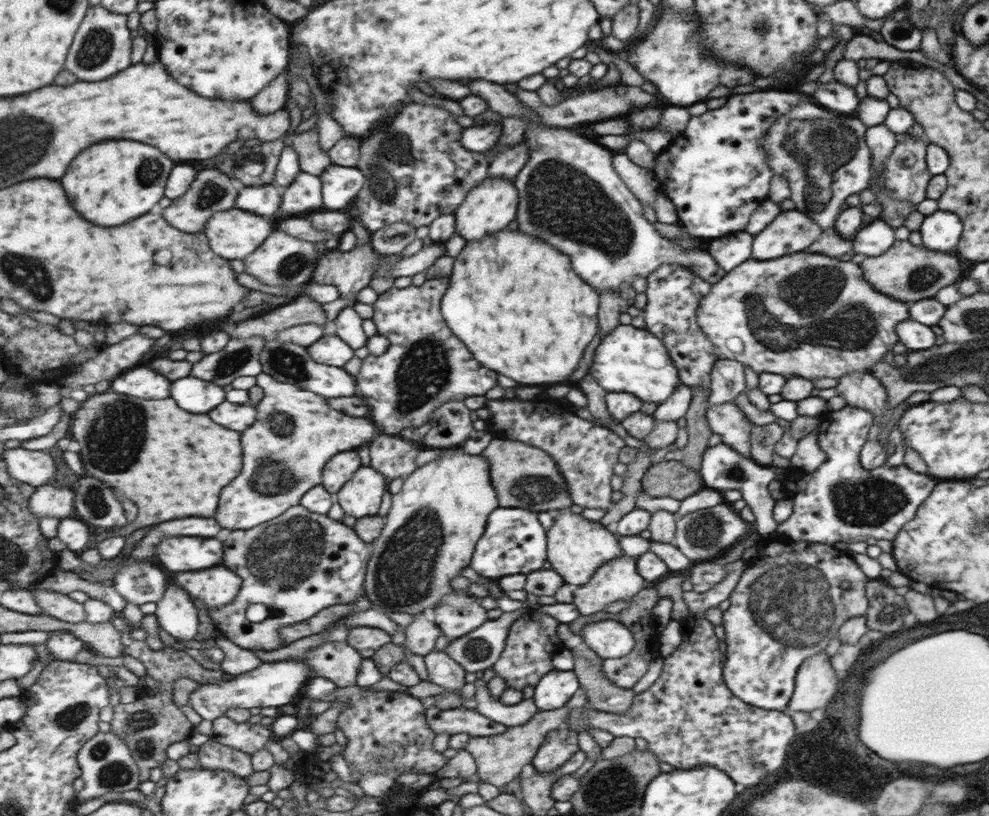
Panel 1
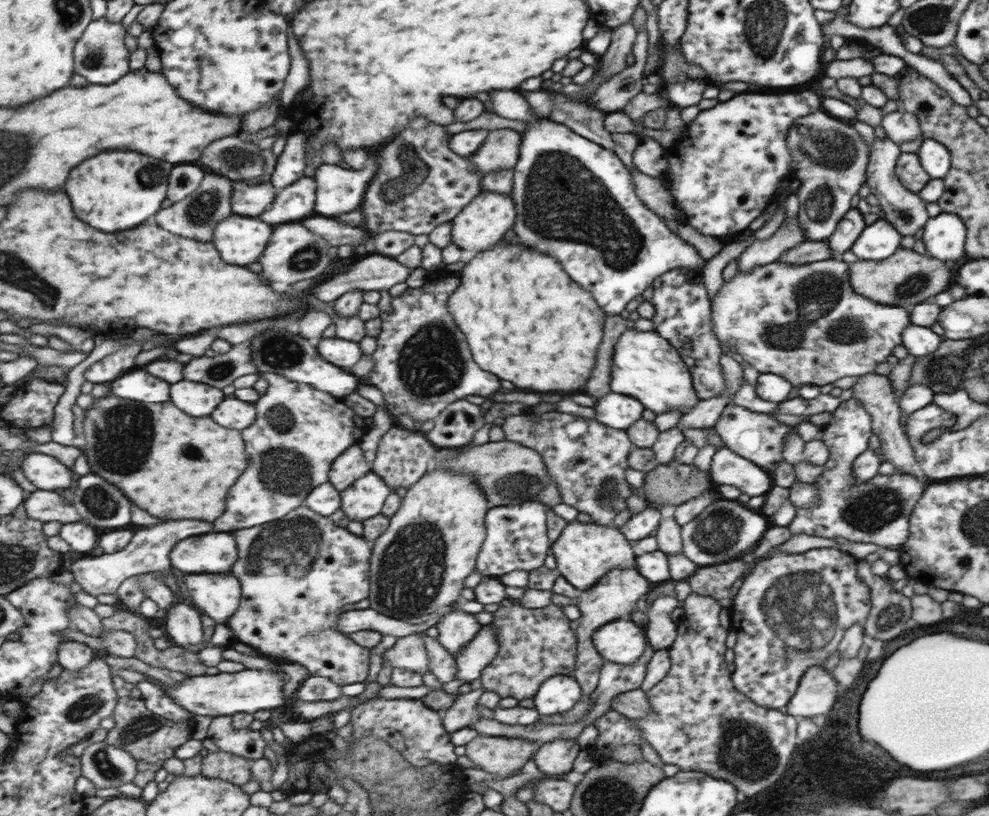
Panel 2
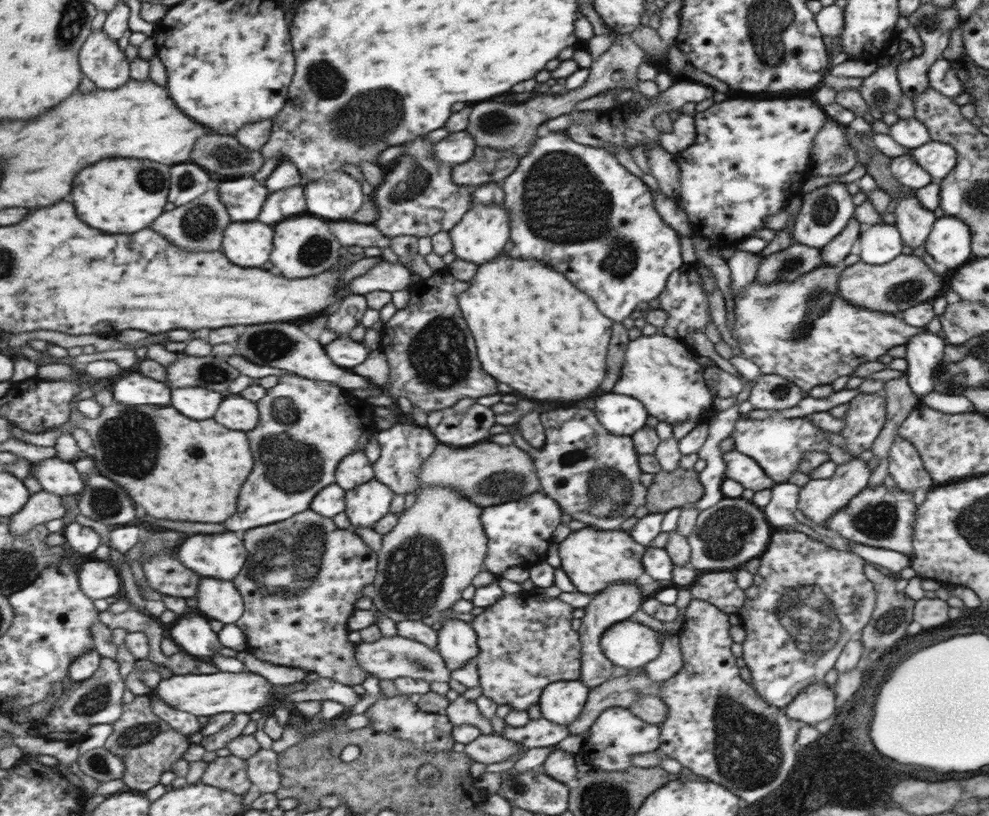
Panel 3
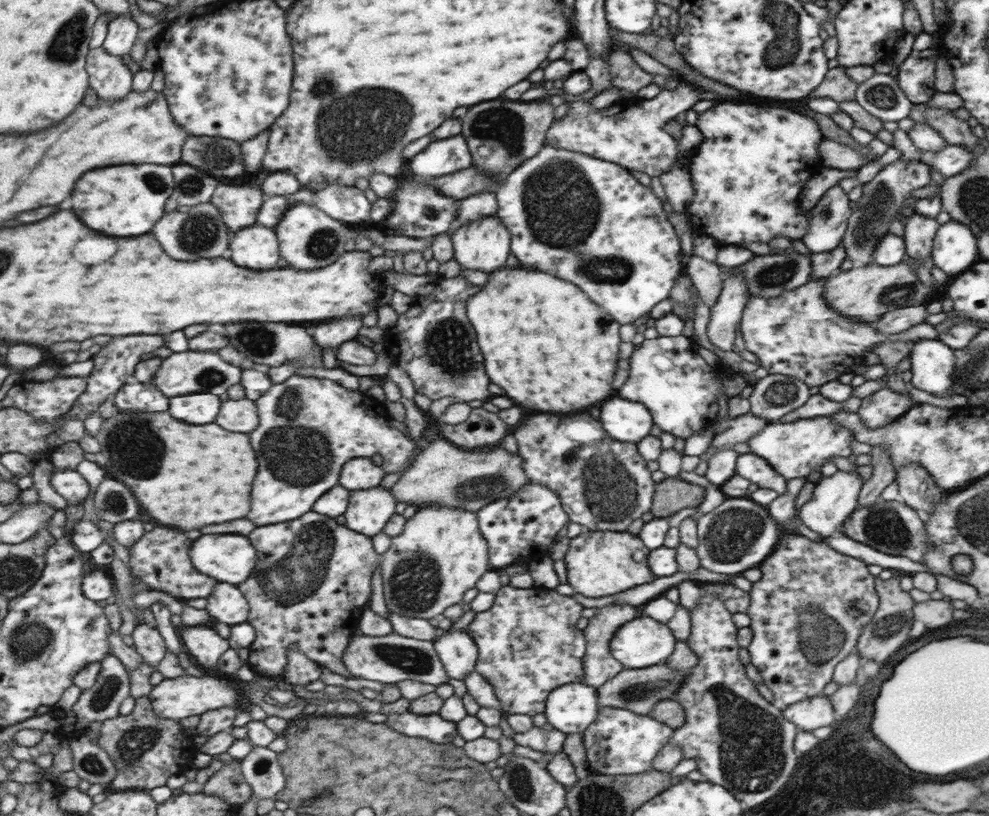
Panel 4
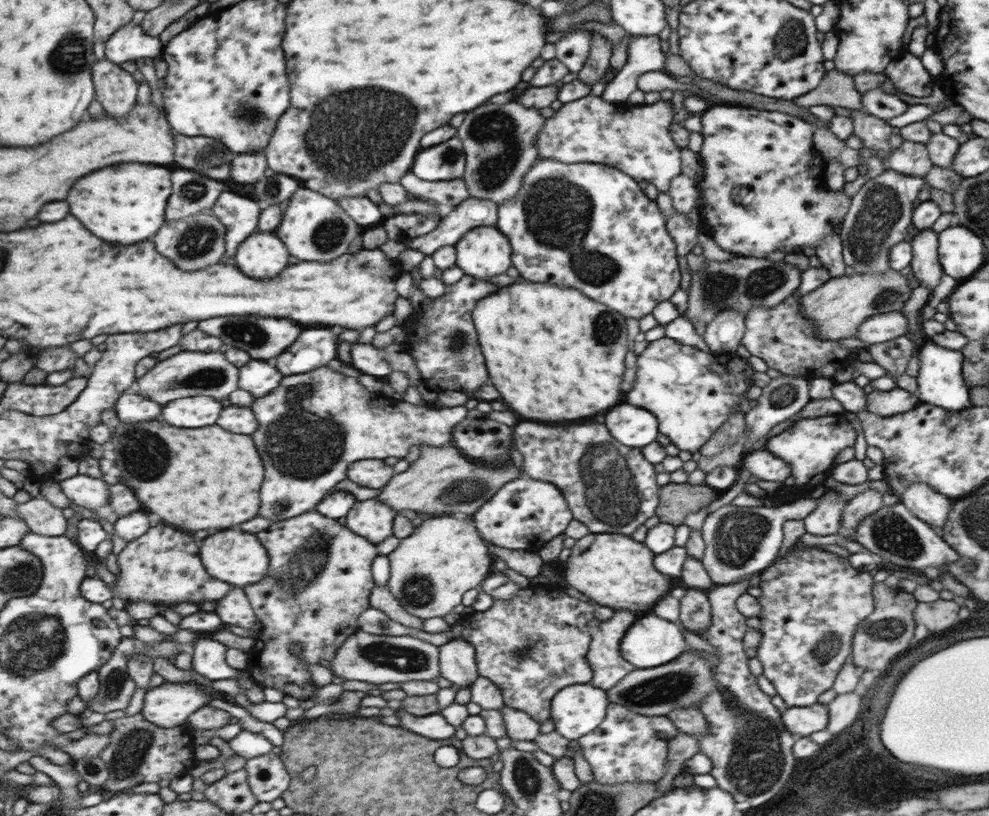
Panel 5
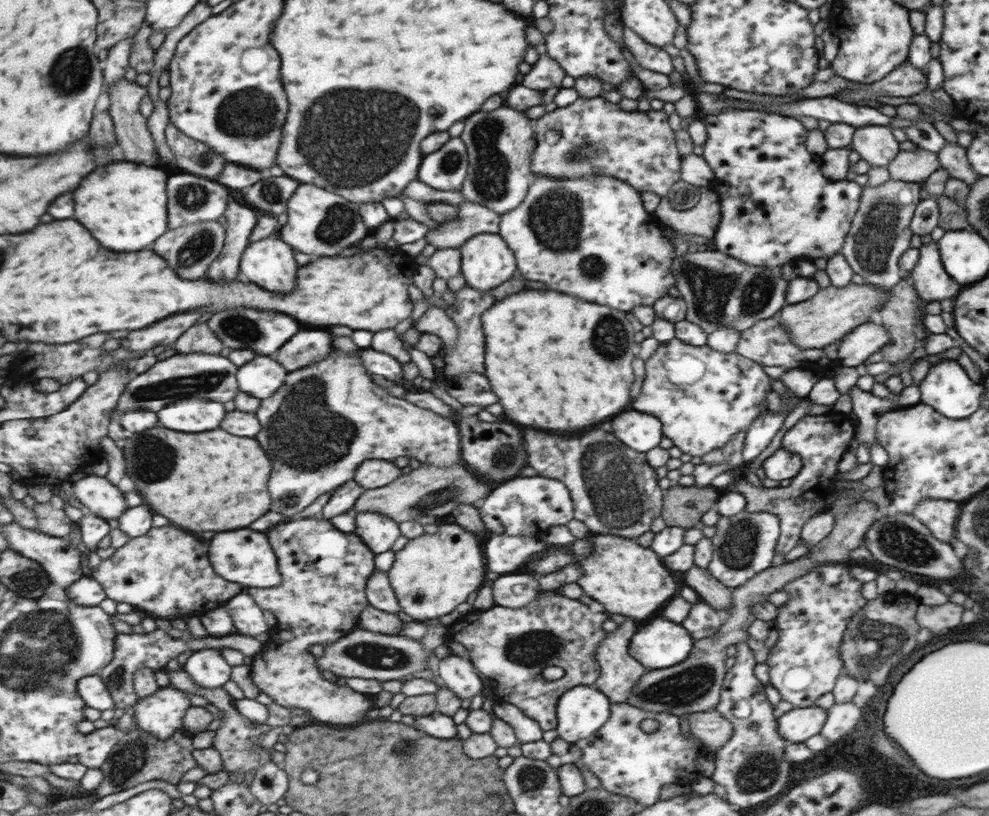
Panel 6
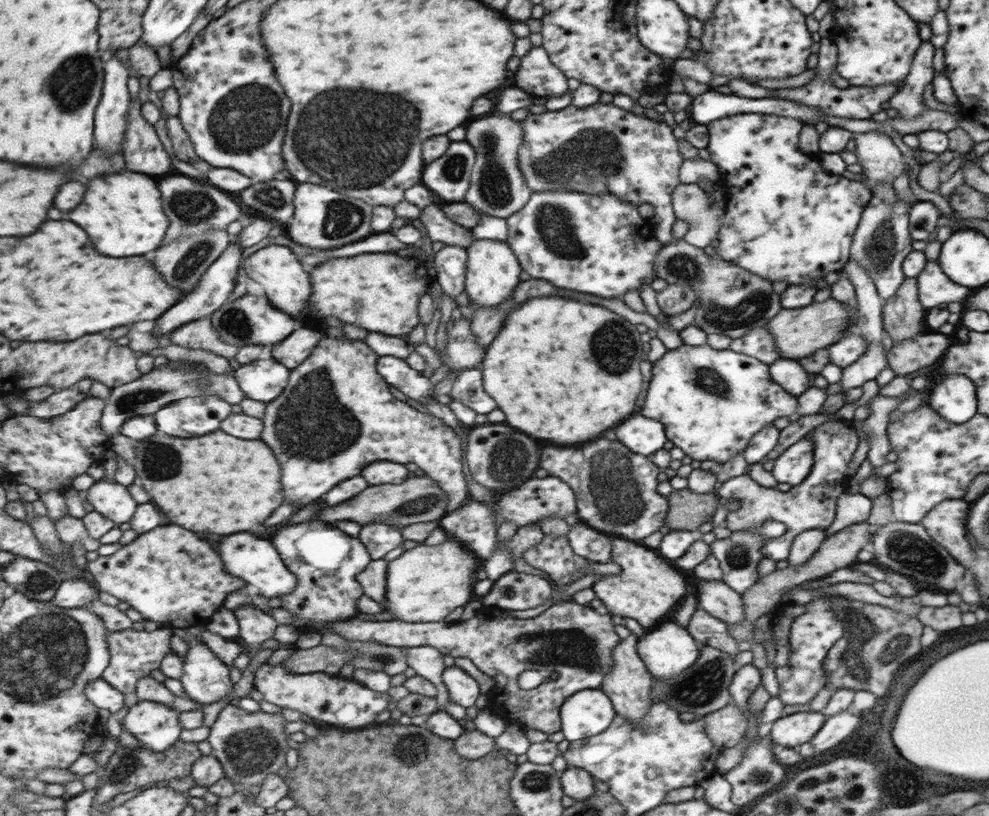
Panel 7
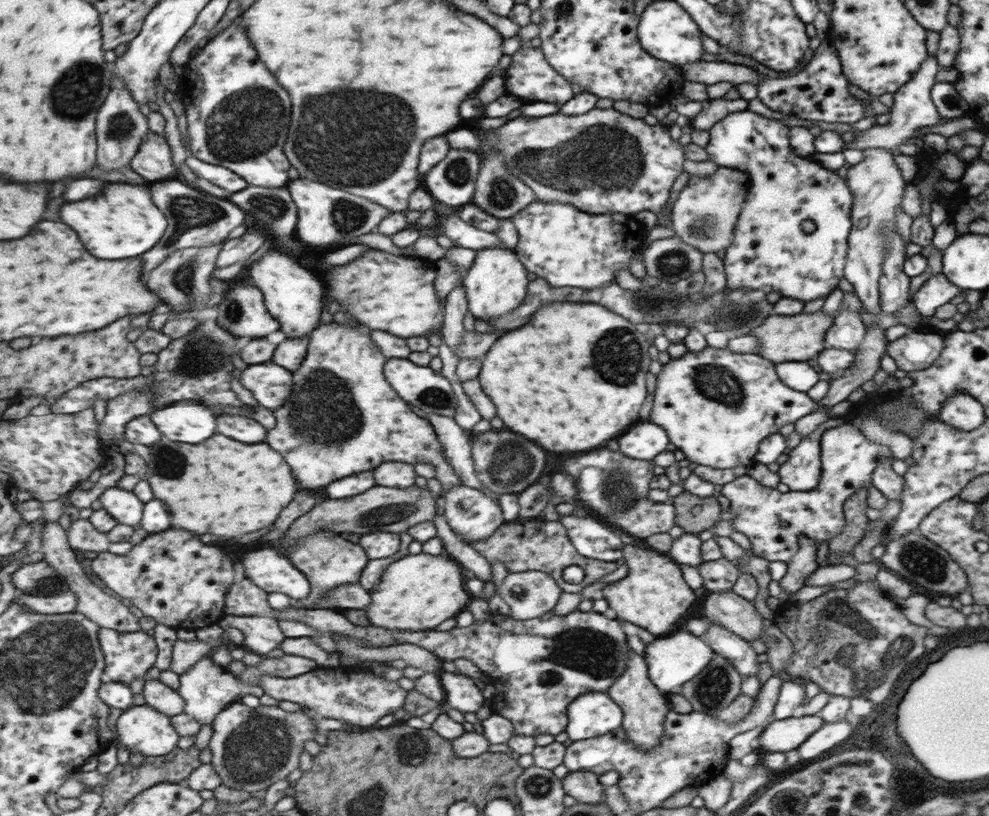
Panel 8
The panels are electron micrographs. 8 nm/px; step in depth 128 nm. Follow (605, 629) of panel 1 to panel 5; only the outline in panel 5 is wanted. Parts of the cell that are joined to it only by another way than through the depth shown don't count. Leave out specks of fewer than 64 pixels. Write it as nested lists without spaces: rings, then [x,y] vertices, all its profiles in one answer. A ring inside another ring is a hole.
[[[653,614],[639,617],[639,624],[635,624],[635,628],[627,632],[627,640],[623,640],[623,656],[627,656],[627,661],[633,664],[635,669],[653,668],[668,663],[687,648],[689,647],[683,641],[679,622],[663,620]]]

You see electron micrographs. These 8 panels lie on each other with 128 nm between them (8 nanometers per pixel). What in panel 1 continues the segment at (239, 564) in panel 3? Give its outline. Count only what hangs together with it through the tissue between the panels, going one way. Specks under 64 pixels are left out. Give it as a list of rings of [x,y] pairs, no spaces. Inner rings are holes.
[[[171,536],[163,538],[158,546],[161,566],[173,573],[203,571],[223,564],[223,542],[217,538]]]

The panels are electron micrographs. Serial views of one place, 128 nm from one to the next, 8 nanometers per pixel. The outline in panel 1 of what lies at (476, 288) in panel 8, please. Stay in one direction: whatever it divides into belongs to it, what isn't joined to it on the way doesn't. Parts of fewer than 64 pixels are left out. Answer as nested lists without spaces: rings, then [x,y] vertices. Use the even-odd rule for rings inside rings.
[[[491,178],[485,183],[478,184],[470,190],[462,200],[460,206],[453,212],[454,234],[461,236],[465,242],[486,238],[487,234],[493,235],[513,220],[517,204],[517,192],[509,180]]]

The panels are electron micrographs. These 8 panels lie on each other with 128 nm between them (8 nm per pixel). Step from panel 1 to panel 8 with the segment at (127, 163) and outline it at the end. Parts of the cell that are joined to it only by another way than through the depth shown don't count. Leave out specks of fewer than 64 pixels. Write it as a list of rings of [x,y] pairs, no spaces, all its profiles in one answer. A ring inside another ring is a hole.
[[[109,184],[95,198],[65,204],[61,208],[61,220],[79,232],[91,254],[103,260],[141,256],[159,244],[167,228],[167,216],[155,206],[147,184]]]

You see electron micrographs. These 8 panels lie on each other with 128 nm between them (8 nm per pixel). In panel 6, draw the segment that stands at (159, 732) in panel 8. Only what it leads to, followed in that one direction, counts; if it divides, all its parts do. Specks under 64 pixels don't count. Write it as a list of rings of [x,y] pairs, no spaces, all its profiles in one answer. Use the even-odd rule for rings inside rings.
[[[169,685],[168,687],[160,687],[152,696],[140,698],[135,706],[134,717],[137,726],[153,733],[158,739],[167,740],[177,731],[185,730],[185,714],[191,707],[193,707],[193,703],[188,693]]]

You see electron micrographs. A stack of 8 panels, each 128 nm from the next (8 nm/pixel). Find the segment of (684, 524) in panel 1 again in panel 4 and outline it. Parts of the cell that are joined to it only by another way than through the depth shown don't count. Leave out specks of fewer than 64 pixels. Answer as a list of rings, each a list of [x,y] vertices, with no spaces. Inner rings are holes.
[[[726,497],[722,500],[722,503],[711,511],[699,516],[696,520],[696,536],[697,536],[697,548],[693,549],[698,556],[700,567],[709,572],[717,572],[717,574],[737,574],[737,572],[743,572],[743,570],[749,570],[749,568],[758,568],[775,550],[779,542],[779,528],[775,524],[775,520],[770,514],[767,514],[767,508],[751,501],[750,498],[739,497],[729,498]]]

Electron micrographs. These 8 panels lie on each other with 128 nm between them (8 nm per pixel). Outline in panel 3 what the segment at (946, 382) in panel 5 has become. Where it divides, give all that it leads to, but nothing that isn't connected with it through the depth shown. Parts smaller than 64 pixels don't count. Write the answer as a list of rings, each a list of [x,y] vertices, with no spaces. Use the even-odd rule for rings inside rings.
[[[924,330],[915,335],[905,345],[906,381],[915,394],[918,402],[921,398],[930,396],[933,383],[930,378],[932,370],[941,362],[945,344],[935,333]]]

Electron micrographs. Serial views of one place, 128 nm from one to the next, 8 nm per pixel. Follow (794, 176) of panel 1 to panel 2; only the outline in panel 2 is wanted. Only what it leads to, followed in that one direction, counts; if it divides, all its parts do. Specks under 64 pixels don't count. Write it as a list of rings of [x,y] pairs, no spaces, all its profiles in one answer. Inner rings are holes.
[[[822,110],[811,112],[805,119],[800,119],[791,128],[785,140],[789,147],[793,160],[794,176],[799,181],[799,187],[793,193],[799,200],[797,213],[798,223],[803,229],[807,241],[825,241],[836,230],[838,223],[845,218],[845,214],[851,208],[851,198],[859,190],[859,186],[865,182],[865,166],[867,162],[867,145],[859,136],[859,133],[835,117],[830,117]]]

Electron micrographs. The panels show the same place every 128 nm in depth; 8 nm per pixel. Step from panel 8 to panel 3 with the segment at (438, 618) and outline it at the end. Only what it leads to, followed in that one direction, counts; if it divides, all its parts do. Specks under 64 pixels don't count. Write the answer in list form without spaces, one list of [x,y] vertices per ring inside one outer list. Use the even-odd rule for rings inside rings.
[[[421,487],[414,492],[415,500],[412,506],[409,506],[406,510],[402,510],[402,513],[397,514],[397,524],[391,528],[391,532],[383,534],[381,536],[381,547],[379,548],[378,554],[378,575],[375,575],[373,580],[373,596],[371,596],[371,603],[373,610],[379,610],[383,616],[387,616],[393,622],[399,622],[403,620],[415,620],[420,621],[425,616],[434,616],[445,610],[449,609],[449,606],[453,602],[457,602],[461,598],[461,590],[467,588],[471,584],[471,579],[478,572],[481,572],[483,566],[483,560],[485,554],[487,554],[487,548],[485,548],[485,534],[480,524],[480,514],[482,508],[470,501],[467,497],[464,497],[461,493],[458,493],[451,487]]]

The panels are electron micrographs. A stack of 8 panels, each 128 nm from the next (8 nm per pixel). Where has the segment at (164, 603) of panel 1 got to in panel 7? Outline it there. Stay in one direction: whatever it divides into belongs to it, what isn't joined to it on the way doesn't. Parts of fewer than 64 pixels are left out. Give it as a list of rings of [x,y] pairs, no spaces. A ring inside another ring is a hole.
[[[191,638],[189,646],[184,659],[184,674],[180,678],[189,698],[207,705],[219,702],[233,692],[235,686],[229,676],[231,668],[205,643]]]

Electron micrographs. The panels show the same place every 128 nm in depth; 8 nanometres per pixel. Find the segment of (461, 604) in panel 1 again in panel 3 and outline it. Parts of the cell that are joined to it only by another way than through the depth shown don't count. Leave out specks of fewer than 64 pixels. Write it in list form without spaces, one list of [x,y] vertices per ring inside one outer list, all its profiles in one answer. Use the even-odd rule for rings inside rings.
[[[445,619],[436,631],[436,652],[450,672],[465,666],[478,654],[477,633],[473,626],[458,619]]]

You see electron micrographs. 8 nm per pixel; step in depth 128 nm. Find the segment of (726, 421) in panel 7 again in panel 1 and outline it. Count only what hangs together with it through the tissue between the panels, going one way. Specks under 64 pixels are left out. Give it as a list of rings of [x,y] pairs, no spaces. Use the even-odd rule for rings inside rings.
[[[619,325],[611,334],[603,337],[593,350],[591,366],[587,370],[603,390],[628,392],[641,402],[661,404],[681,383],[679,372],[661,338],[653,336],[645,329]]]

